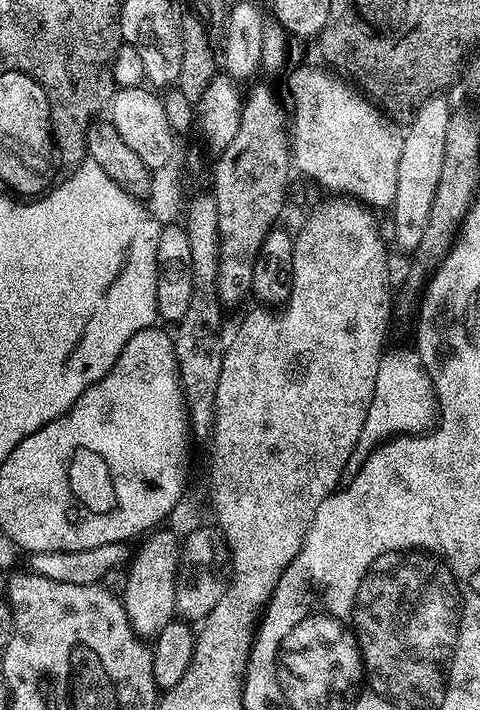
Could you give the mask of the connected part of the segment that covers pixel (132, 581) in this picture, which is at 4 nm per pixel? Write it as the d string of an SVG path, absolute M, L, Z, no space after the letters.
M156 530L143 541L144 546L131 557L127 565L126 586L122 593L122 603L126 618L133 631L140 638L154 638L176 616L176 567L180 565L181 541L172 532Z

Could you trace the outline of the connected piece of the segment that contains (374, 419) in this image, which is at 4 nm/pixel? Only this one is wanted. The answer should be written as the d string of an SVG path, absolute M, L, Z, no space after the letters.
M385 355L378 366L378 382L374 382L374 398L370 402L366 422L362 422L362 434L358 434L354 454L350 454L350 462L346 462L344 467L345 477L356 476L358 470L362 470L366 458L370 458L372 451L381 444L401 436L427 433L437 416L436 390L432 387L428 372L420 365L419 356Z

